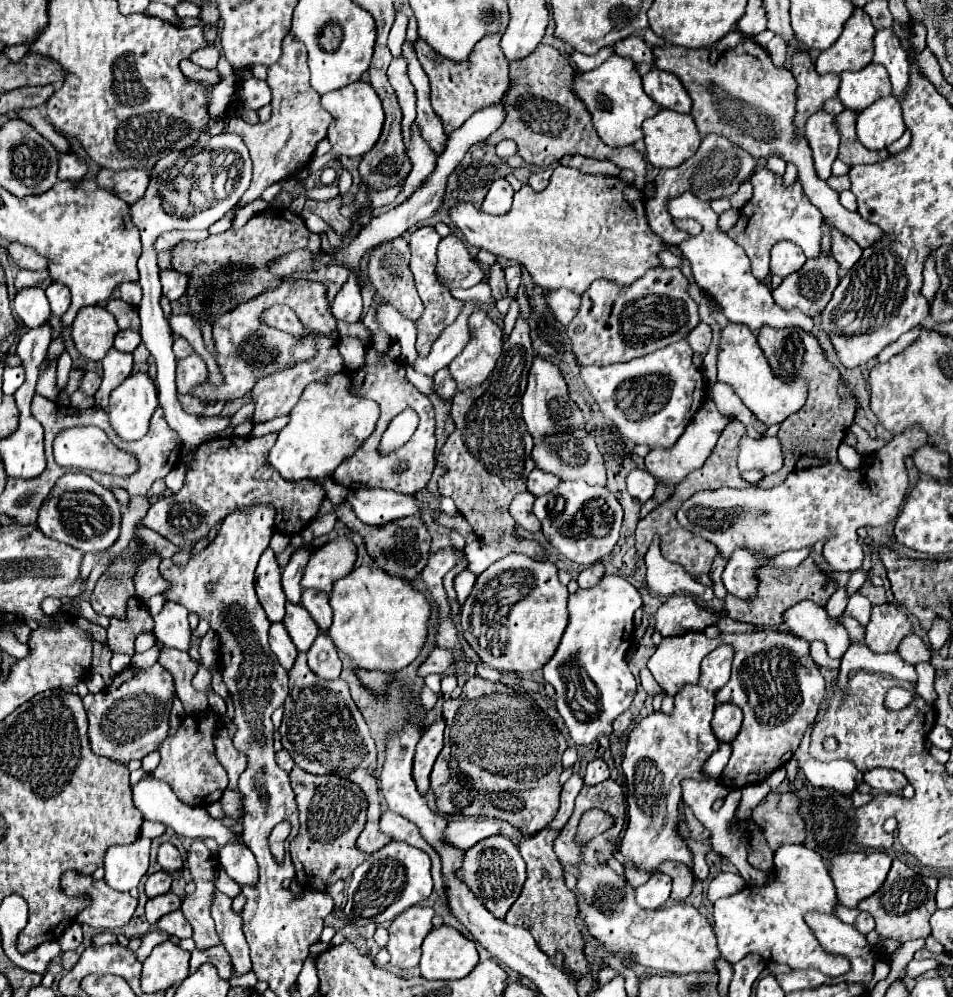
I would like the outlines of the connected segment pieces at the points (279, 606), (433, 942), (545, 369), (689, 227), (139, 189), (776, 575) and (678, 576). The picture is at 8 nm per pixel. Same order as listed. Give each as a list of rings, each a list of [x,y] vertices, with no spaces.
[[[266,548],[258,568],[256,568],[256,594],[258,600],[266,612],[266,618],[270,622],[282,622],[284,620],[284,592],[280,586],[280,566],[276,564],[276,556],[272,548]]]
[[[440,926],[426,936],[422,944],[420,972],[426,980],[460,980],[478,964],[478,952],[472,940],[464,938],[452,926]]]
[[[534,356],[534,360],[532,360],[530,372],[528,372],[528,386],[526,386],[526,392],[522,396],[522,418],[524,418],[526,426],[528,426],[528,432],[536,440],[540,440],[546,434],[568,430],[572,426],[584,424],[580,408],[568,396],[568,388],[566,388],[564,376],[560,374],[558,366],[554,366],[546,358]]]
[[[692,218],[674,220],[674,226],[676,226],[676,228],[680,228],[680,230],[684,230],[684,232],[688,232],[690,236],[698,236],[698,234],[702,232],[702,226],[700,226],[696,220],[692,220]]]
[[[102,168],[98,172],[96,182],[102,188],[108,188],[110,192],[114,192],[124,202],[134,204],[146,192],[150,174],[144,168],[130,168],[130,170],[122,170],[122,172],[110,172],[108,168]]]
[[[806,558],[800,566],[796,566],[794,570],[776,570],[776,568],[762,568],[760,572],[760,588],[758,588],[758,598],[754,602],[743,602],[734,598],[734,596],[726,596],[725,607],[728,608],[728,616],[736,621],[754,624],[754,626],[778,626],[784,622],[784,612],[788,608],[792,608],[794,604],[802,602],[802,600],[812,600],[820,606],[826,606],[828,598],[836,592],[838,584],[828,578],[812,558]]]
[[[654,536],[646,556],[646,584],[652,594],[690,594],[697,599],[710,602],[714,598],[713,589],[696,582],[679,564],[668,564],[660,554],[660,536]]]

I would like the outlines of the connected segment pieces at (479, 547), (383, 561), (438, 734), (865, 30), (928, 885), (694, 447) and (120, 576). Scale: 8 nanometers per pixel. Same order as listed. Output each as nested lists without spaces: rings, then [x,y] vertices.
[[[502,536],[500,540],[494,540],[490,544],[486,542],[472,542],[466,544],[466,554],[468,554],[468,570],[476,576],[480,576],[490,564],[494,564],[496,560],[502,560],[502,556],[508,554],[524,554],[524,556],[532,556],[532,560],[544,562],[546,560],[546,552],[544,546],[532,538],[518,538],[518,536]]]
[[[342,504],[342,506],[338,506],[338,520],[344,522],[350,532],[358,532],[364,538],[368,556],[384,572],[394,574],[394,576],[402,576],[406,580],[418,578],[418,574],[424,568],[424,534],[428,534],[422,518],[410,516],[410,518],[394,520],[394,522],[384,524],[384,526],[368,526],[368,524],[362,524],[358,520],[358,516],[354,516],[354,512],[344,512],[344,504]]]
[[[438,718],[432,722],[430,728],[422,732],[422,738],[416,746],[412,778],[420,794],[426,794],[430,788],[430,772],[432,772],[436,756],[442,750],[442,734],[444,734],[444,718]]]
[[[854,10],[834,46],[830,46],[818,56],[816,70],[820,74],[842,74],[846,70],[862,70],[872,62],[874,32],[876,28],[872,26],[870,16],[864,10]]]
[[[892,860],[892,868],[888,872],[886,882],[866,900],[858,904],[860,910],[872,914],[876,920],[876,932],[886,938],[896,938],[900,942],[908,942],[914,938],[928,938],[930,934],[930,916],[936,912],[936,884],[934,876],[920,876],[912,868],[908,868],[900,860]]]
[[[714,402],[702,404],[702,408],[694,414],[694,420],[690,420],[690,424],[686,426],[686,432],[682,432],[682,436],[676,440],[674,448],[654,448],[648,452],[646,470],[652,476],[656,476],[664,486],[680,484],[680,480],[684,480],[692,470],[704,464],[704,460],[710,456],[712,448],[716,446],[722,430],[730,424],[730,420],[734,420],[734,416],[722,414]]]
[[[134,556],[118,558],[110,564],[104,576],[98,580],[90,594],[90,602],[96,614],[106,614],[112,618],[126,618],[128,600],[134,596]]]

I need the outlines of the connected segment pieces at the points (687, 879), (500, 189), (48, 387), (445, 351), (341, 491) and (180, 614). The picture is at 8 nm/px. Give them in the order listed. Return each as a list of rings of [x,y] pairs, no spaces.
[[[662,862],[662,872],[668,874],[672,880],[674,880],[674,886],[672,886],[672,900],[678,902],[678,900],[684,900],[690,896],[692,892],[692,886],[694,886],[694,874],[690,870],[690,866],[682,864],[682,862]]]
[[[500,178],[490,186],[490,190],[486,194],[486,200],[482,204],[482,210],[486,214],[492,214],[492,216],[502,216],[502,214],[506,214],[510,210],[512,196],[514,196],[512,186],[508,184],[508,180]]]
[[[54,360],[54,364],[50,364],[50,368],[46,368],[44,374],[40,374],[40,380],[38,380],[38,388],[36,392],[40,396],[46,396],[48,400],[58,400],[58,394],[60,394],[60,388],[56,384],[56,364],[58,360]]]
[[[466,300],[464,308],[458,316],[458,320],[454,320],[454,324],[446,326],[442,330],[442,334],[438,336],[438,340],[434,342],[432,350],[428,356],[418,356],[414,360],[414,370],[422,372],[426,376],[432,376],[434,372],[438,372],[440,368],[446,368],[450,364],[450,360],[454,360],[470,342],[470,332],[468,332],[468,318],[470,312],[474,310],[484,310],[484,312],[492,312],[496,308],[496,304],[483,304],[476,300]]]
[[[330,478],[324,480],[322,486],[324,486],[328,498],[332,500],[332,504],[340,504],[340,502],[344,502],[344,498],[346,498],[346,494],[348,494],[348,488],[346,488],[346,486],[338,486],[338,484],[336,484],[334,480],[330,480]]]
[[[168,602],[158,616],[154,616],[154,636],[170,648],[188,652],[190,648],[190,624],[188,610],[176,602]]]

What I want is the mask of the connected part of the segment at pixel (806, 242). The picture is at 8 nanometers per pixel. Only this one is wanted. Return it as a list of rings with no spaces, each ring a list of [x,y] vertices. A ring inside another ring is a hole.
[[[768,168],[758,170],[752,176],[752,186],[754,186],[754,194],[752,200],[740,210],[740,218],[736,222],[736,226],[732,230],[728,230],[730,238],[734,238],[748,254],[748,258],[752,260],[752,274],[758,280],[764,280],[768,276],[768,266],[770,266],[770,248],[778,242],[778,240],[790,240],[794,244],[798,244],[806,258],[818,258],[824,256],[826,252],[822,252],[822,214],[818,212],[818,208],[814,208],[810,204],[810,200],[806,198],[806,194],[802,192],[800,182],[796,182],[790,188],[782,186],[782,178],[776,176],[774,172],[770,172]],[[780,222],[784,224],[784,230],[780,230]]]

